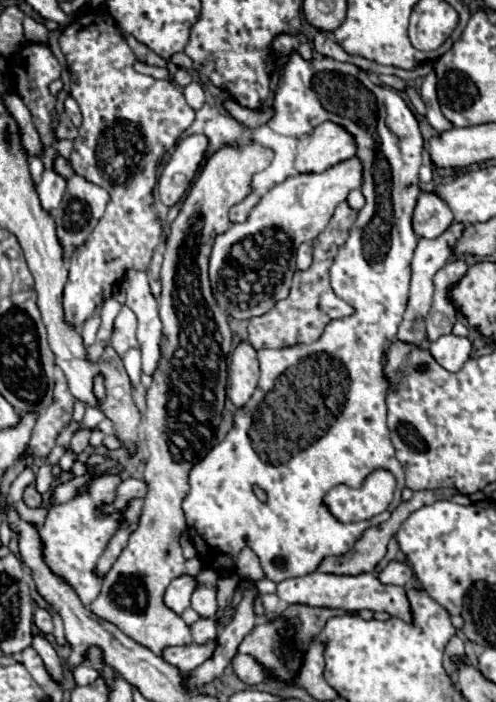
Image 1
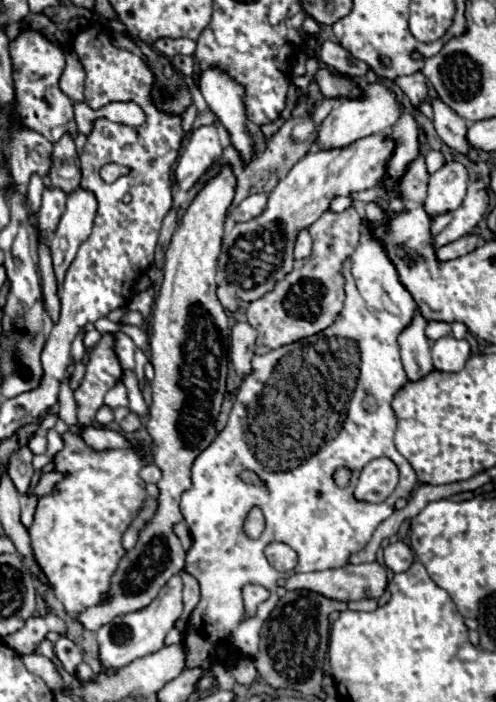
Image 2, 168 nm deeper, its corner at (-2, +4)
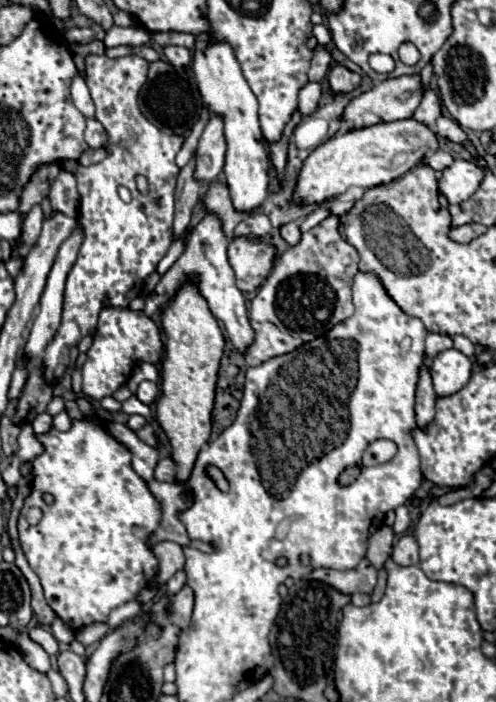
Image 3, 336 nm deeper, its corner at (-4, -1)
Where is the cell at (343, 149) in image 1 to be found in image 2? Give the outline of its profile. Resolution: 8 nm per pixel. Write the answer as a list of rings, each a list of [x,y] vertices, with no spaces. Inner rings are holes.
[[[370,83],[362,91],[364,95],[360,95],[360,99],[344,99],[338,107],[330,111],[330,115],[320,125],[316,143],[322,143],[326,149],[344,147],[360,137],[366,137],[372,133],[388,133],[392,129],[392,123],[396,123],[396,119],[400,117],[400,103],[394,91],[390,91],[382,83]]]

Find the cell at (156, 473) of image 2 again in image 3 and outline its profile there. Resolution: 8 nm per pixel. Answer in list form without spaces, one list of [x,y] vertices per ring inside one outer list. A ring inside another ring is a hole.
[[[164,458],[158,462],[154,478],[160,482],[174,482],[174,474],[176,474],[176,466],[174,466],[172,458]]]

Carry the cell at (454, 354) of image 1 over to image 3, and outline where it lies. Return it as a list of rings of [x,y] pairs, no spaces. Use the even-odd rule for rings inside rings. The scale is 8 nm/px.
[[[450,348],[440,352],[432,360],[432,380],[438,396],[448,396],[450,392],[458,392],[458,388],[466,386],[472,374],[472,362],[460,350]]]

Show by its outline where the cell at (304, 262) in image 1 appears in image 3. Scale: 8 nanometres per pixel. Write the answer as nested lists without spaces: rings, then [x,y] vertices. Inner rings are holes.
[[[294,220],[294,222],[288,222],[280,228],[280,236],[288,242],[288,246],[296,246],[302,238],[302,232],[300,232],[300,220]]]

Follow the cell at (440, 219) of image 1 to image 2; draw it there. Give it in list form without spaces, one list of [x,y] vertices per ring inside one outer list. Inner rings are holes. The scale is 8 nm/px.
[[[458,161],[444,163],[436,173],[430,175],[428,181],[428,197],[424,201],[428,215],[436,217],[460,207],[466,195],[466,187],[468,169]]]

